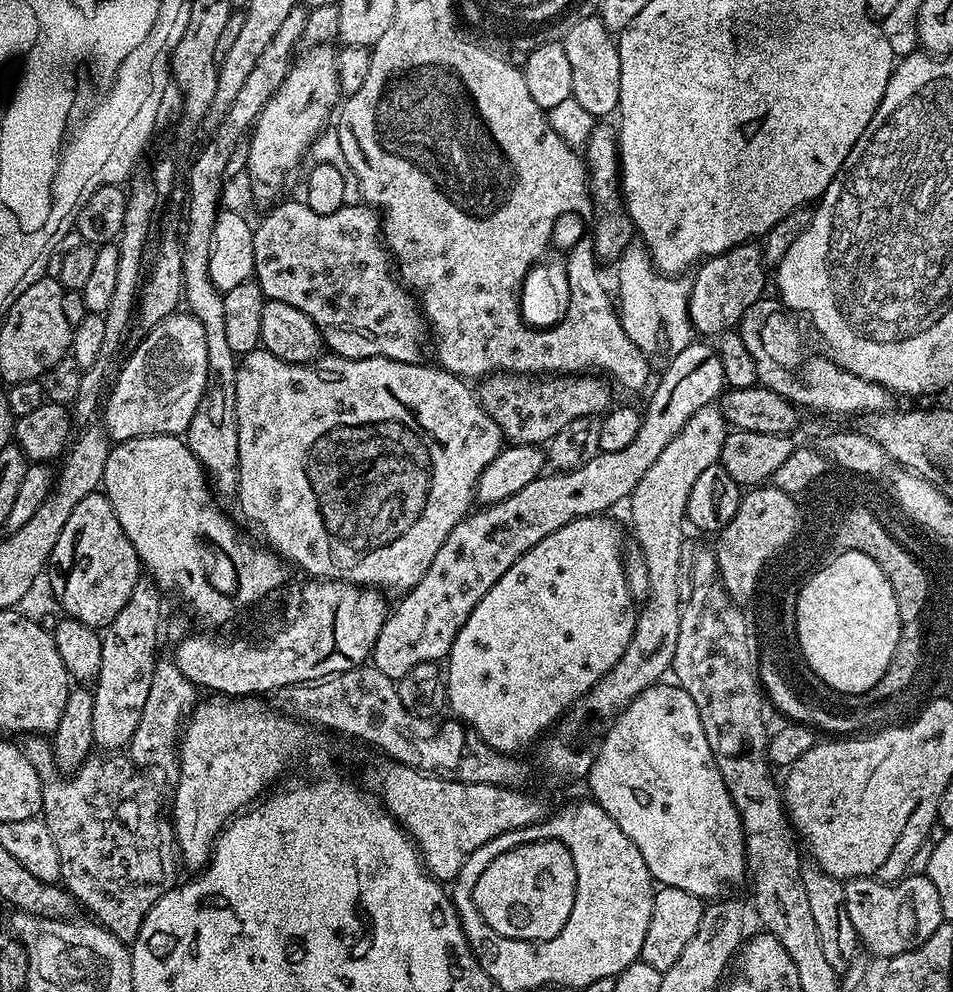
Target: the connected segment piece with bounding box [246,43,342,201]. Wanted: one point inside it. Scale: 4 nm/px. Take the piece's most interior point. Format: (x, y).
(297, 113)

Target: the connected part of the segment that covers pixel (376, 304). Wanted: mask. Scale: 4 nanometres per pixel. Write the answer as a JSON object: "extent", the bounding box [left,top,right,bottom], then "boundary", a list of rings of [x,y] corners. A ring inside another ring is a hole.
{"extent":[252,199,430,363],"boundary":[[[299,199],[296,200],[288,200],[285,204],[277,203],[272,206],[277,206],[277,208],[270,209],[261,218],[260,225],[258,223],[255,225],[252,234],[254,238],[254,266],[256,267],[254,279],[264,291],[265,297],[269,300],[286,302],[288,308],[302,310],[302,314],[306,314],[306,318],[310,318],[310,322],[314,322],[314,326],[318,326],[320,339],[326,345],[329,353],[345,356],[351,360],[381,356],[382,358],[390,358],[394,362],[421,363],[425,359],[424,343],[427,340],[429,343],[430,340],[430,325],[424,318],[424,313],[417,297],[401,283],[397,273],[394,271],[393,261],[390,259],[390,253],[382,239],[382,220],[378,215],[377,209],[361,202],[359,204],[345,204],[343,208],[334,210],[334,214],[314,214],[314,210],[310,210],[308,204],[301,202]]]}

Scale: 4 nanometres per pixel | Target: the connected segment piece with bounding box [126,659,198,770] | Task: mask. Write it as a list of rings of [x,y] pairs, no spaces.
[[[161,659],[157,663],[154,670],[154,682],[150,682],[150,695],[146,697],[146,707],[142,710],[142,718],[138,722],[138,730],[134,730],[132,741],[126,749],[128,759],[137,768],[149,770],[148,768],[158,767],[160,756],[166,755],[171,748],[173,751],[177,747],[182,731],[180,711],[184,707],[187,709],[197,699],[196,692],[198,693],[197,685],[190,683],[178,671],[171,659]]]

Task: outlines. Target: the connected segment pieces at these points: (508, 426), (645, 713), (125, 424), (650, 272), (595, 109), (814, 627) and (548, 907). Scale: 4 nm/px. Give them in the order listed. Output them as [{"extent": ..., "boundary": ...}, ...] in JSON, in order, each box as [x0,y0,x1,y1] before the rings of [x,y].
[{"extent":[478,372,613,446],"boundary":[[[493,372],[479,381],[478,395],[480,405],[488,411],[490,418],[494,418],[494,422],[498,422],[500,435],[509,445],[544,446],[575,419],[599,417],[613,403],[607,383],[607,379],[596,374],[520,375],[516,372]]]},{"extent":[586,682,746,902],"boundary":[[[661,682],[652,684],[638,698],[634,698],[630,703],[618,713],[616,719],[608,725],[604,739],[600,741],[600,749],[596,751],[596,757],[592,763],[592,769],[588,771],[586,783],[590,791],[591,799],[622,826],[622,834],[638,846],[638,854],[642,854],[642,862],[650,870],[653,881],[657,885],[666,888],[677,888],[686,890],[686,894],[694,894],[701,900],[708,902],[713,898],[720,898],[725,895],[724,892],[731,884],[736,884],[740,879],[746,876],[746,861],[744,859],[744,831],[740,821],[740,811],[734,806],[730,798],[730,790],[726,790],[726,782],[722,782],[722,774],[718,774],[718,766],[714,762],[714,754],[710,750],[710,742],[706,742],[706,730],[702,730],[702,718],[698,718],[698,706],[694,706],[694,698],[686,694],[680,685],[675,682]]]},{"extent":[102,310,208,441],"boundary":[[[177,310],[166,317],[158,326],[143,333],[140,345],[132,352],[132,357],[120,368],[112,393],[107,393],[102,408],[102,427],[108,433],[109,441],[133,440],[139,436],[180,436],[187,433],[190,418],[198,410],[198,402],[204,393],[208,367],[206,366],[206,330],[202,322],[187,310]]]},{"extent":[615,242,694,354],"boundary":[[[632,242],[615,261],[616,280],[620,283],[618,315],[626,334],[646,354],[668,352],[675,354],[693,343],[694,329],[688,313],[692,285],[679,275],[665,276],[656,271],[643,243]]]},{"extent":[562,15,620,118],"boundary":[[[599,15],[584,16],[576,20],[562,36],[567,61],[570,62],[571,81],[573,82],[571,99],[582,106],[582,110],[594,118],[608,118],[620,106],[620,59],[618,58],[617,37],[608,31]]]},{"extent":[797,552,900,695],"boundary":[[[845,552],[843,560],[833,568],[818,570],[818,575],[807,584],[803,599],[797,599],[798,638],[803,639],[803,663],[809,664],[811,675],[838,692],[862,695],[870,691],[890,666],[891,656],[898,646],[900,615],[894,590],[874,558],[865,553]]]},{"extent":[472,840,577,941],"boundary":[[[529,840],[486,866],[472,897],[492,930],[515,940],[546,941],[561,932],[576,897],[577,871],[569,848],[559,840]]]}]

